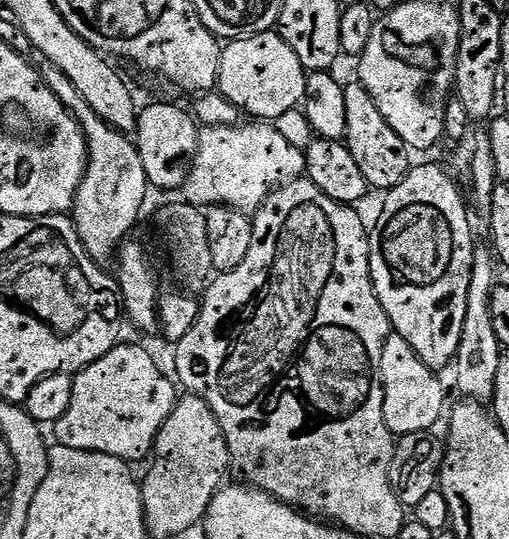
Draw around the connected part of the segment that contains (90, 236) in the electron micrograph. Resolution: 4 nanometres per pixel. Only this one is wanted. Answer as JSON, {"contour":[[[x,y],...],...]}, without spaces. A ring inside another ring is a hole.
{"contour":[[[38,57],[35,65],[41,71],[41,79],[51,88],[51,92],[55,92],[55,96],[59,96],[66,110],[81,125],[89,149],[89,162],[85,166],[85,175],[71,211],[77,235],[94,262],[112,263],[118,257],[119,247],[132,235],[129,233],[132,232],[133,225],[140,220],[141,209],[145,206],[145,193],[150,193],[151,190],[143,160],[137,151],[137,143],[128,133],[108,126],[93,111],[91,104],[87,104],[87,100],[79,96],[79,91],[76,90],[75,84],[71,84],[67,72],[63,72],[51,60],[43,57]]]}

